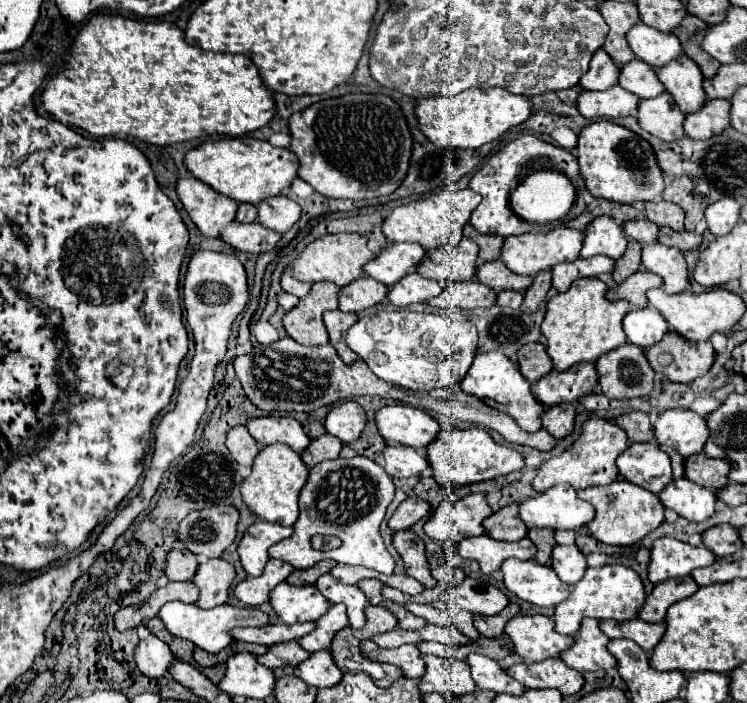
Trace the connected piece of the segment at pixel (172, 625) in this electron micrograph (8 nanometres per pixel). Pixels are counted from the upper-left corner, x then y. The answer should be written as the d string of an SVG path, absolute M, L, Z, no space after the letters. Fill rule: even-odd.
M165 603L161 607L161 611L157 613L157 617L163 621L165 629L181 639L187 639L191 643L195 643L199 649L205 649L209 653L219 653L223 647L227 647L231 641L229 631L233 627L263 627L267 625L267 615L261 613L255 607L233 607L229 603L223 603L221 607L213 607L213 609L201 609L195 605L185 605L185 603Z

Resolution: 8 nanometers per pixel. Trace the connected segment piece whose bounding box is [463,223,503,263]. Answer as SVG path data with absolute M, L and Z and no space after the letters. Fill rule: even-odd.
M469 223L463 227L463 235L469 237L469 239L473 239L479 245L479 255L477 255L479 263L499 259L499 251L501 251L501 245L503 245L501 237L497 237L497 235L481 235Z

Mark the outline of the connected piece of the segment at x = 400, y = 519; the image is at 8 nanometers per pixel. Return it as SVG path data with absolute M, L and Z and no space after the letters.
M409 497L405 499L397 511L393 513L393 517L389 519L389 529L391 531L401 531L401 529L409 529L413 527L419 519L423 519L429 513L429 503L419 499L419 497Z

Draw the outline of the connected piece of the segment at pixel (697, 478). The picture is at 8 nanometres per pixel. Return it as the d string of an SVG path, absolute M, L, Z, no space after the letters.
M689 455L685 459L685 477L707 489L721 489L729 483L729 463L705 455Z

